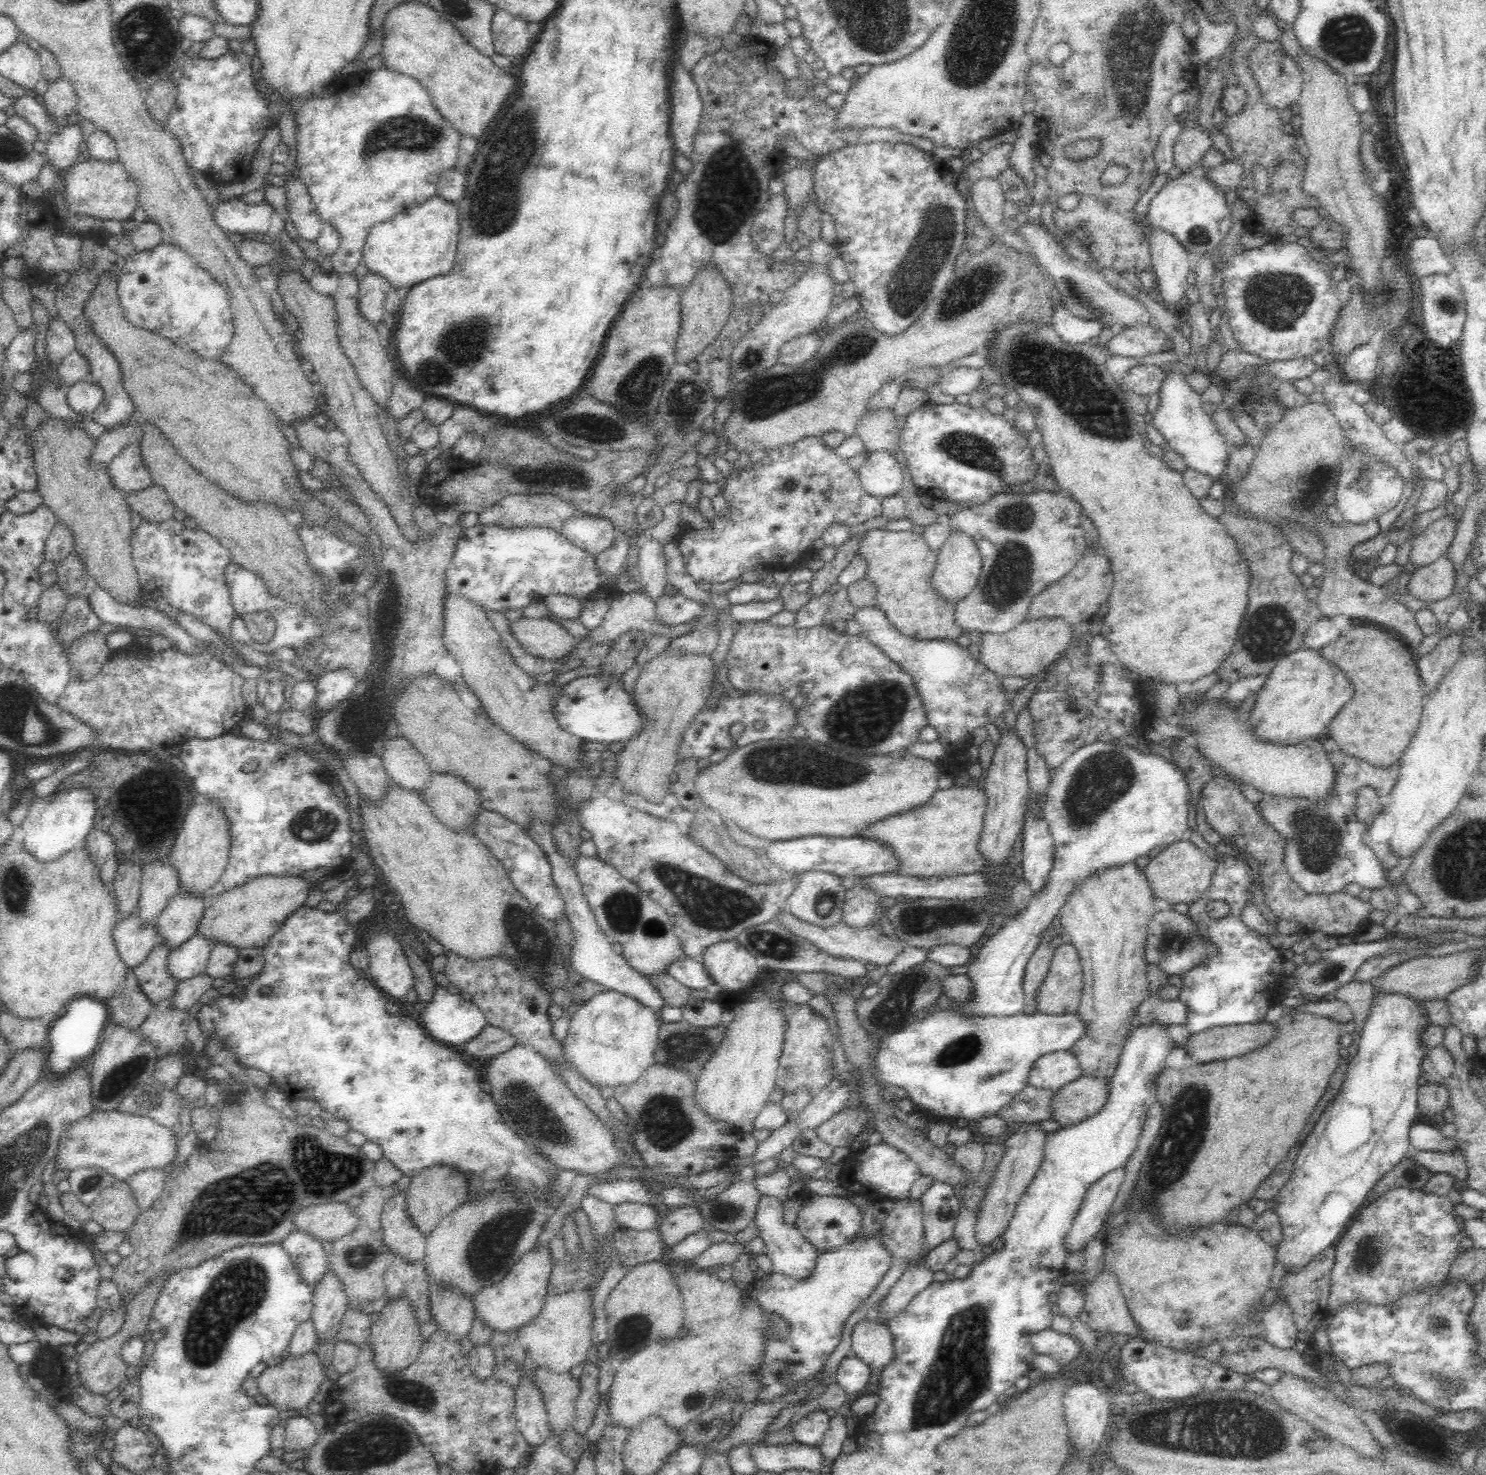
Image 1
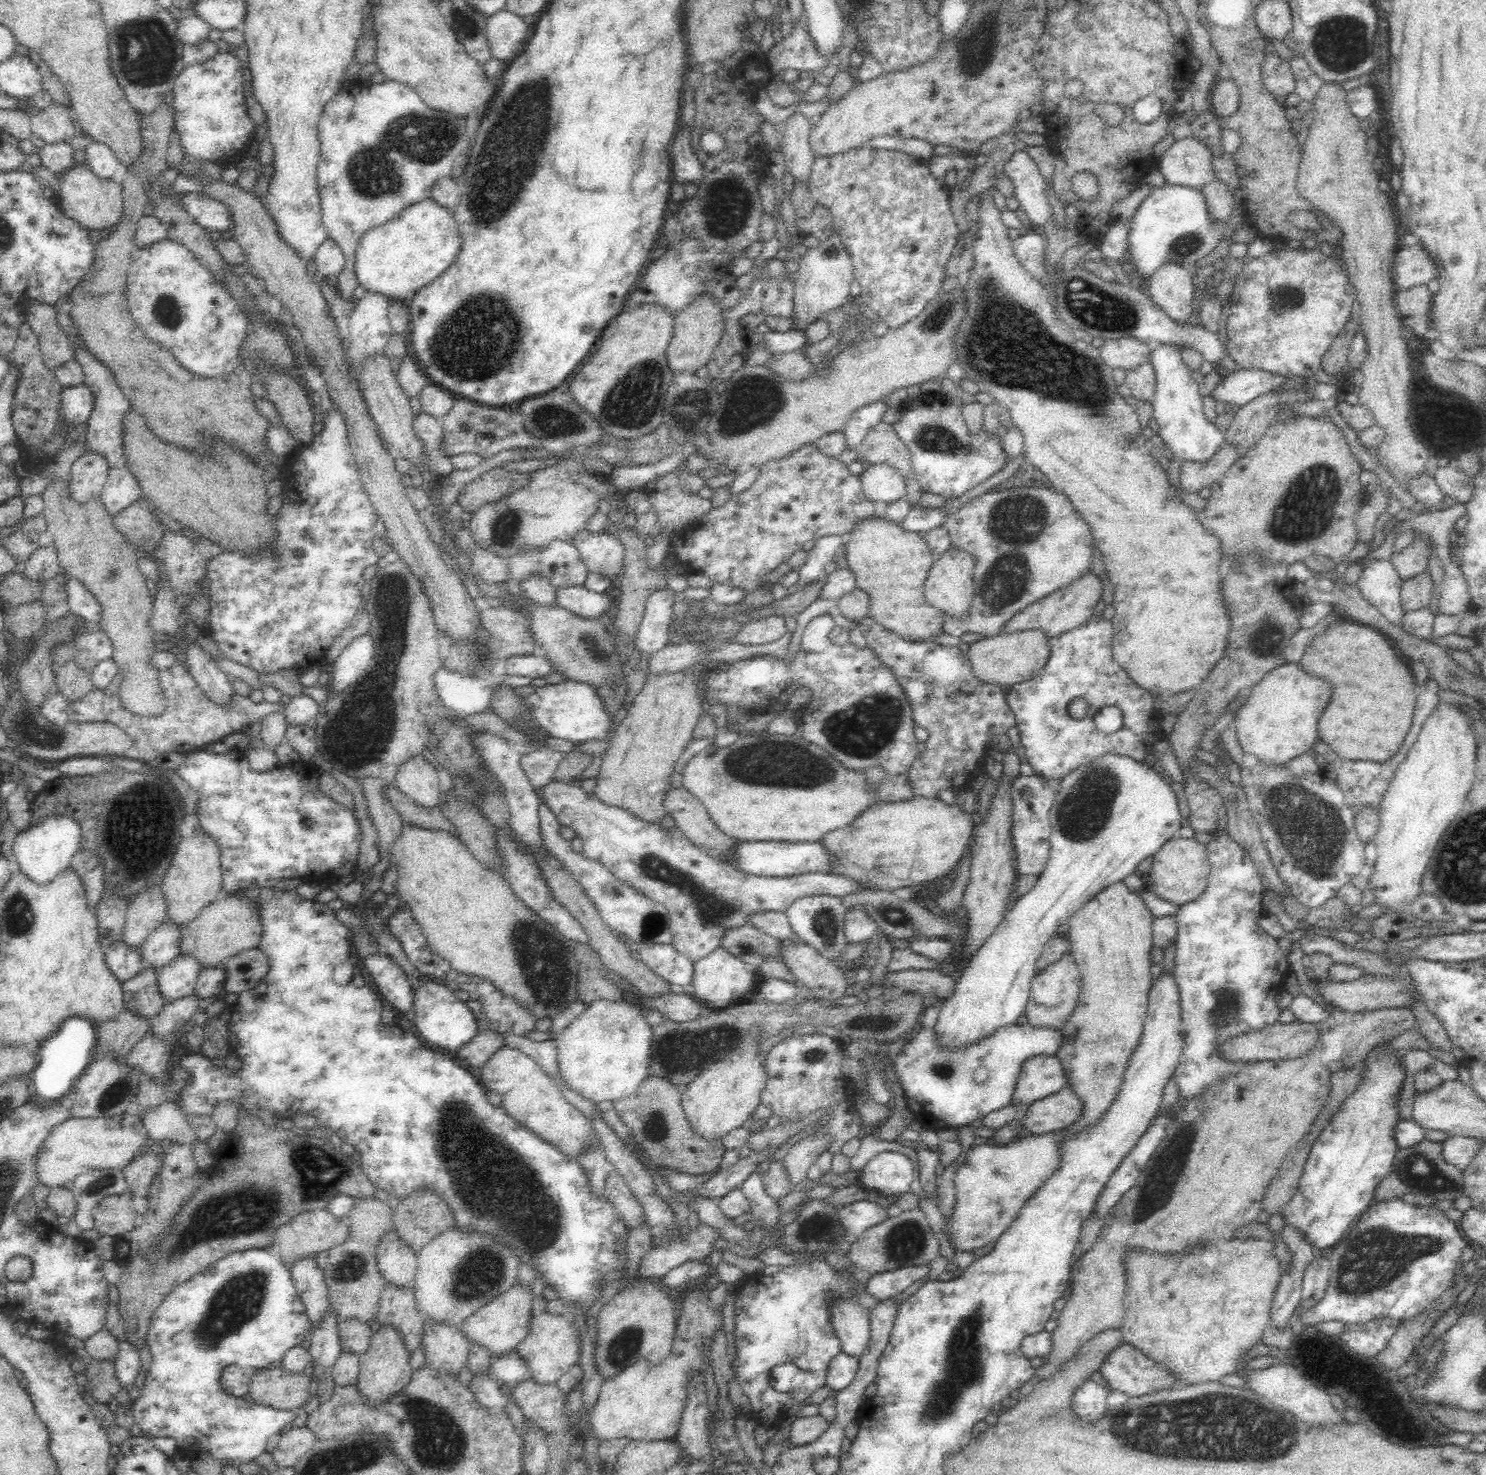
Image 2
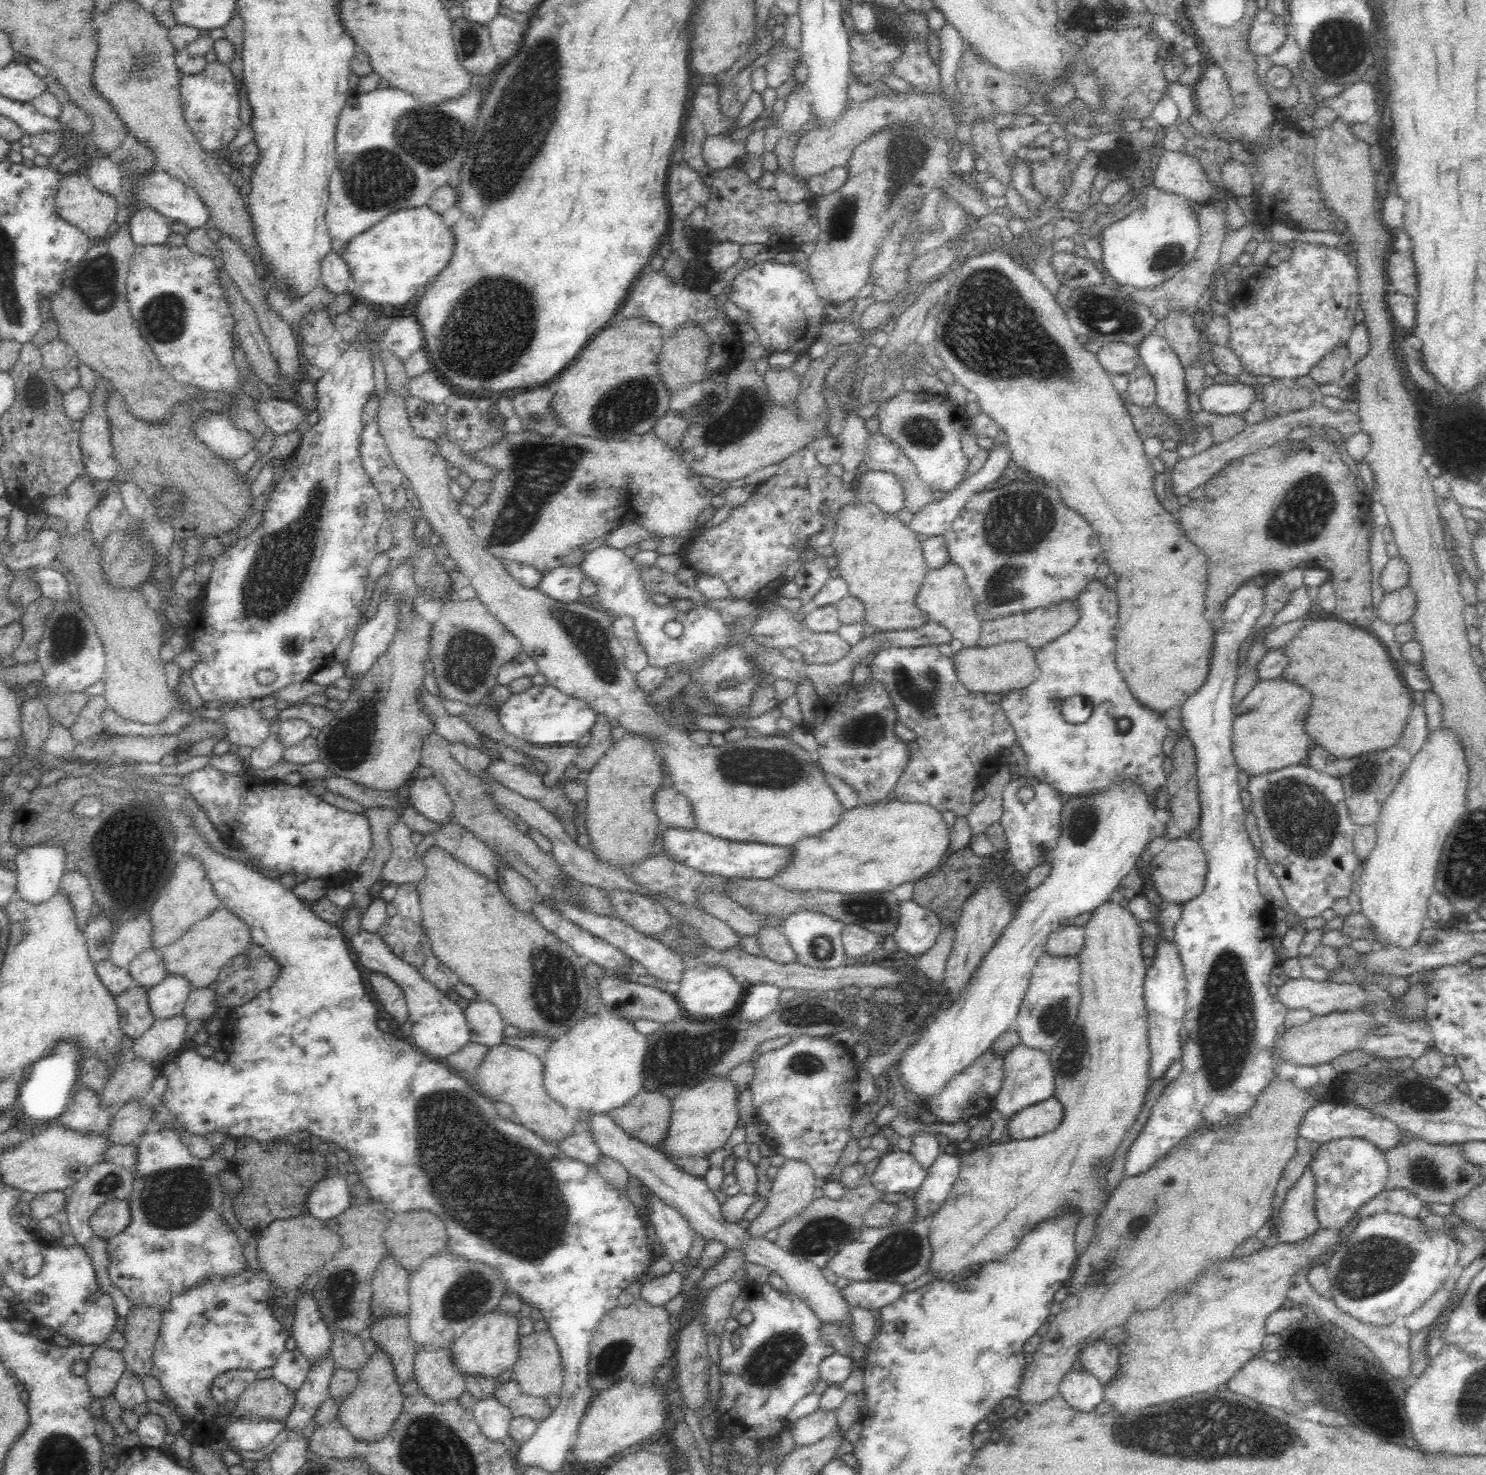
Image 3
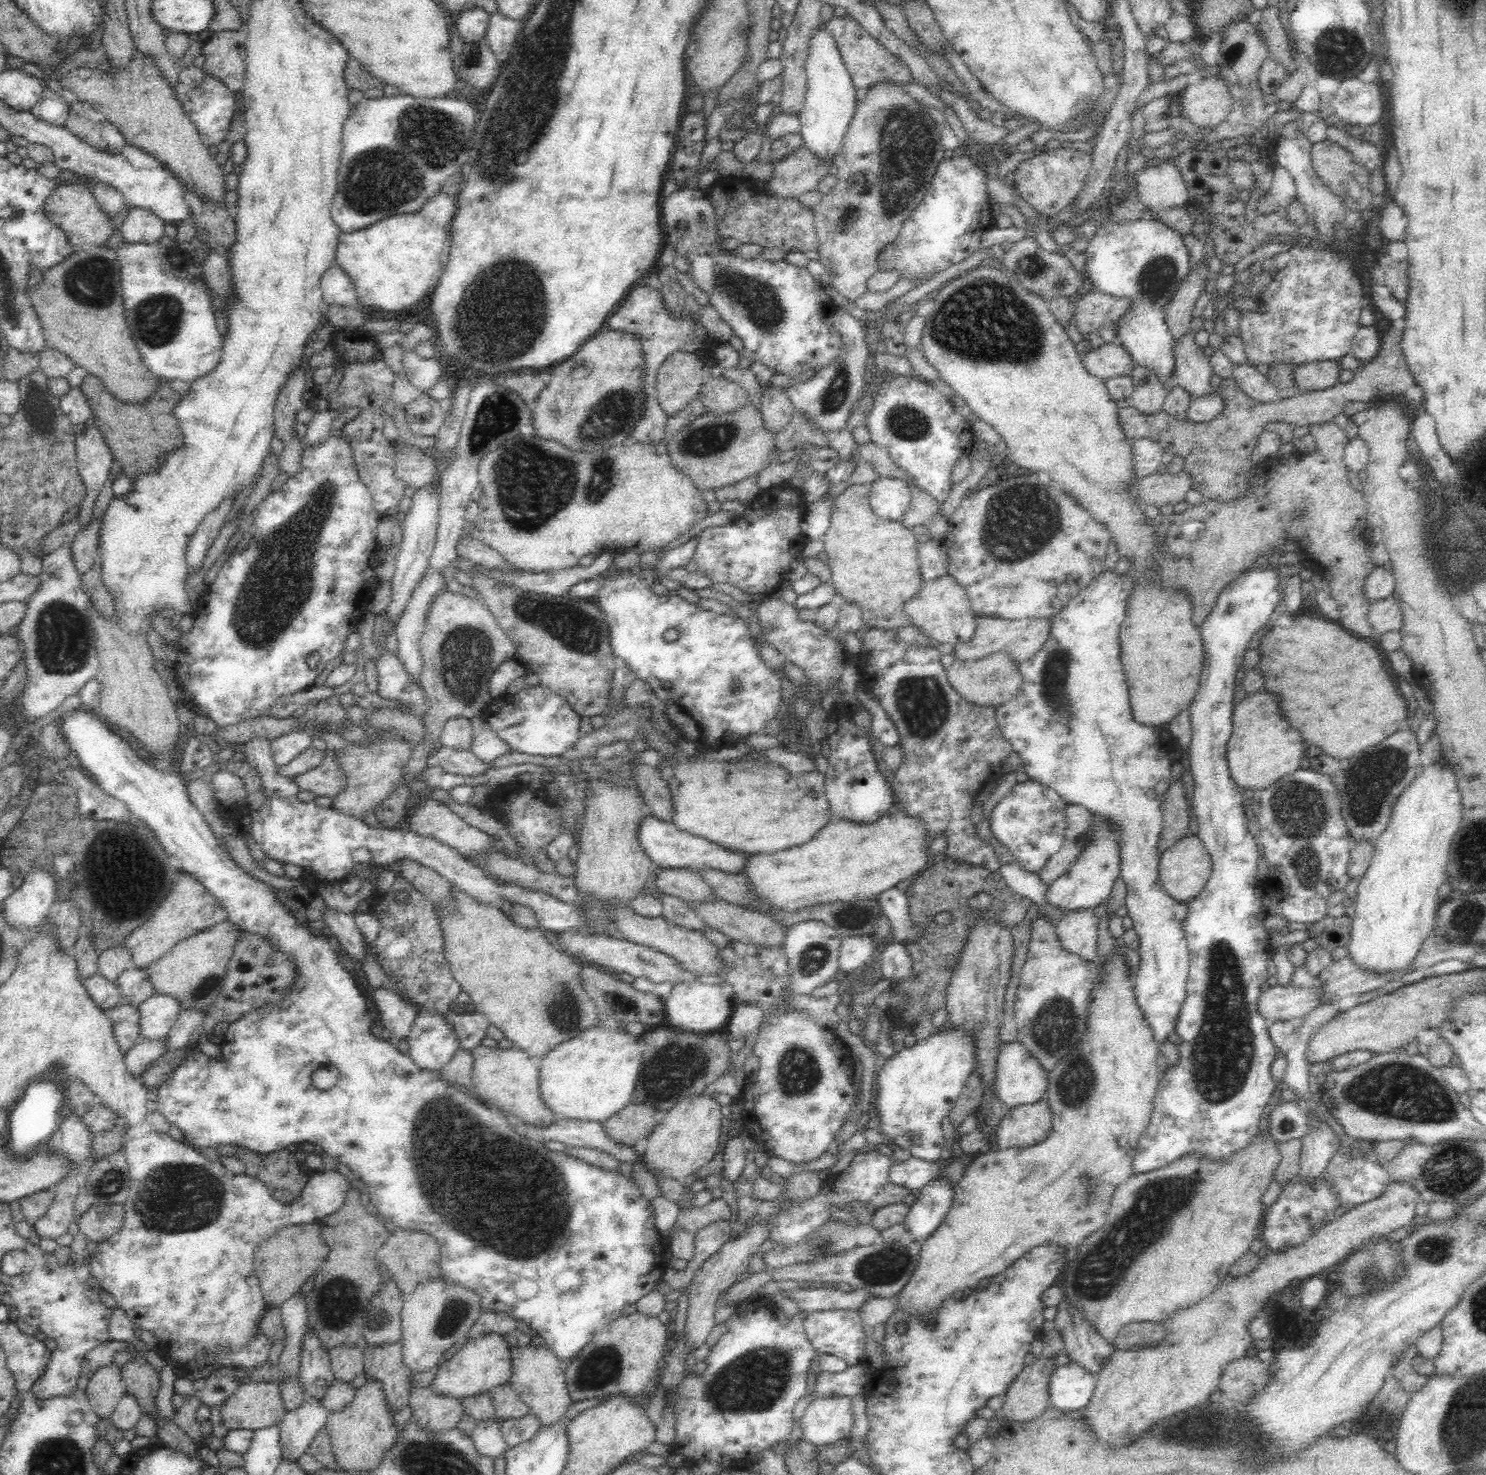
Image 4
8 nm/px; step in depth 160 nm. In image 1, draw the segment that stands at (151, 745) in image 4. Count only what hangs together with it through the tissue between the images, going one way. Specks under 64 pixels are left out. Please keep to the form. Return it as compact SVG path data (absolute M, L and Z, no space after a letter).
M50 418L40 428L32 431L32 442L34 443L34 471L38 473L37 492L43 497L43 505L46 506L57 519L57 523L66 526L72 531L74 540L73 552L81 558L86 574L94 578L96 584L110 593L120 604L133 607L142 605L146 600L140 584L137 570L133 565L131 557L131 510L127 506L127 498L123 496L110 481L108 468L92 468L92 452L95 440L82 432L82 428L64 426L62 420Z

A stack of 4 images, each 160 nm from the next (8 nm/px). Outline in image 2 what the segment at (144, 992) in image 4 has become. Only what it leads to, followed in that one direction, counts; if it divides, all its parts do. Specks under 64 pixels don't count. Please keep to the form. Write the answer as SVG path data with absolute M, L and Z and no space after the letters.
M164 922L139 946L143 970L152 968L155 972L158 972L180 955L180 950L178 950L178 940L182 936L180 929L180 925Z

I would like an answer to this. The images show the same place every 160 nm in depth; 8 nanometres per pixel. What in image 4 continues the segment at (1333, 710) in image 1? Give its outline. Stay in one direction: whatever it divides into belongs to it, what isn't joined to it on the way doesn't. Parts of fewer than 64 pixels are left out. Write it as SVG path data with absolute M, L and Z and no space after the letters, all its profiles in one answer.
M1260 690L1246 696L1235 705L1232 714L1232 734L1226 746L1226 757L1230 778L1234 779L1236 786L1253 792L1264 790L1283 776L1300 769L1304 752L1304 742L1300 738L1300 732L1294 730L1280 714L1274 694Z

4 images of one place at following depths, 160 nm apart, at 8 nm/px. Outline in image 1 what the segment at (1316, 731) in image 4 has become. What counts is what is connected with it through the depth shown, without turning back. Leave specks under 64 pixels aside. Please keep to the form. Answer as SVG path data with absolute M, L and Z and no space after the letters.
M1352 626L1318 651L1330 664L1338 664L1354 684L1354 700L1334 716L1325 737L1336 740L1344 754L1368 762L1380 771L1398 767L1422 716L1420 676L1412 654L1408 654L1402 642L1372 626Z

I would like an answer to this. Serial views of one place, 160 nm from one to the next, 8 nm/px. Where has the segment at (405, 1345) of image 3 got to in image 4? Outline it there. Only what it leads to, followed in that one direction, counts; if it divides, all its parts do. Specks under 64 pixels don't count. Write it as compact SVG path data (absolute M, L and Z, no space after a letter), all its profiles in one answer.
M402 1343L367 1347L364 1353L363 1374L368 1381L378 1381L390 1415L408 1405L411 1393L410 1369L402 1363Z

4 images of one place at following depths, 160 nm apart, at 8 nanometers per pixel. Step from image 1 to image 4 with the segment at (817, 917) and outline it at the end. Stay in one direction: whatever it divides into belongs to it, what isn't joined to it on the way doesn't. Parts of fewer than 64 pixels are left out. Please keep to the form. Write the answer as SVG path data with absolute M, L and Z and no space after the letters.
M807 920L791 925L782 944L792 971L792 995L811 995L812 991L836 978L839 972L841 936L831 926L817 920Z

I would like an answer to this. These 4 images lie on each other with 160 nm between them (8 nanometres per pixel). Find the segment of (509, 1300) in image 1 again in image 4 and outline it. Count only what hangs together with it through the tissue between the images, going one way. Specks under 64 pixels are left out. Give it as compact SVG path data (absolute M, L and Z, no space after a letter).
M496 1333L481 1334L466 1341L460 1350L440 1364L430 1387L436 1395L461 1402L466 1397L487 1393L491 1388L508 1383L511 1372L510 1347L504 1337Z

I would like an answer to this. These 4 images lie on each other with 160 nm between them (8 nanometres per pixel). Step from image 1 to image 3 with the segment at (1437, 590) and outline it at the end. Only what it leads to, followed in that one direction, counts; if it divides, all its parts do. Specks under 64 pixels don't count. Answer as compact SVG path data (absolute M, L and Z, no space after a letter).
M1408 585L1384 593L1381 602L1375 607L1375 615L1391 627L1404 624L1414 615L1416 599Z

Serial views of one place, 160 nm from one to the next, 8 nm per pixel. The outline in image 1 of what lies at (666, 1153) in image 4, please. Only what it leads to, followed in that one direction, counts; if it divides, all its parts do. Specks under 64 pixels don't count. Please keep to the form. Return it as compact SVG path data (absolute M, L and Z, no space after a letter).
M758 992L754 1000L742 1000L740 1012L736 1012L732 1024L727 1026L722 1044L697 1072L696 1104L710 1117L733 1124L742 1132L751 1132L754 1118L774 1093L787 1026L780 1002L770 1002L764 992Z

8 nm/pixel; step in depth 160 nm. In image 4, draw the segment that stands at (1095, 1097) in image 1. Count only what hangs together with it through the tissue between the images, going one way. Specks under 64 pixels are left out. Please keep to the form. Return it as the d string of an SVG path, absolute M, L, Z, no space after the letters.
M1046 1100L1013 1107L996 1126L998 1150L1031 1147L1046 1140L1052 1130L1051 1117Z

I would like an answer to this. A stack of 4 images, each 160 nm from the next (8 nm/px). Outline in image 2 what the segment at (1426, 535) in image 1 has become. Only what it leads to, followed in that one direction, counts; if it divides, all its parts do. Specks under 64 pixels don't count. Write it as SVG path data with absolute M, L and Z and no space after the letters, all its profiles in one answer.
M1425 540L1413 542L1412 545L1404 548L1402 552L1394 553L1389 563L1404 582L1426 569L1431 554L1430 550L1431 548Z

